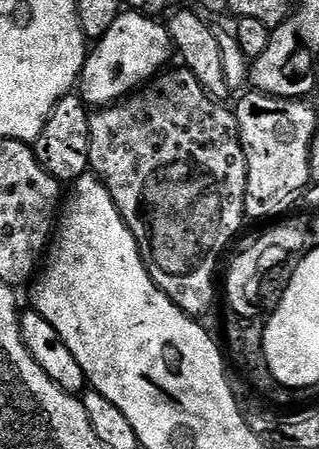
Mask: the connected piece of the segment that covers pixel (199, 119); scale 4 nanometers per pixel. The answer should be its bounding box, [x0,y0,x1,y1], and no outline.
[89,68,247,316]

